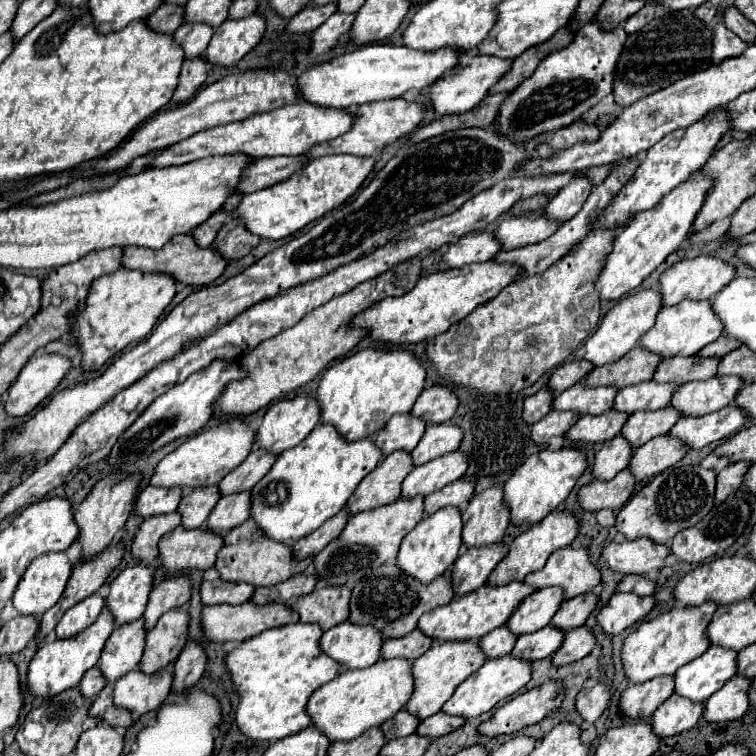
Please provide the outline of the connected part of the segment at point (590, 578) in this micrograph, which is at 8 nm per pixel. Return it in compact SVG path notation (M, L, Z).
M564 547L554 551L544 569L530 573L524 583L534 589L562 587L564 599L572 599L600 585L600 571L590 563L584 547Z

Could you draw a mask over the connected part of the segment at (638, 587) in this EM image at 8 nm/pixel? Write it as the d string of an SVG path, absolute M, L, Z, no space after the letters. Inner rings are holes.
M624 575L624 579L618 583L616 591L620 593L636 593L640 597L652 595L654 591L654 581L644 575Z

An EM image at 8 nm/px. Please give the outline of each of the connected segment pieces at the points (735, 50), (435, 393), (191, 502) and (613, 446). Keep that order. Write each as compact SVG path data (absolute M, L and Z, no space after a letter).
M718 23L714 27L714 31L716 31L716 43L714 43L714 51L712 51L714 63L720 63L728 57L736 57L748 49L748 43L744 43L738 35L728 31L724 25Z
M430 387L420 393L410 415L420 417L424 423L446 423L456 411L456 395L448 387Z
M208 487L200 491L184 491L182 501L176 509L182 515L182 527L188 527L188 529L202 527L218 499L220 499L218 487Z
M614 437L602 445L594 453L594 465L592 465L592 475L598 481L610 481L620 473L622 469L628 467L632 447L626 443L624 437Z

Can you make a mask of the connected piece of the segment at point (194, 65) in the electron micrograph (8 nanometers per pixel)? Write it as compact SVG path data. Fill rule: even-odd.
M202 57L186 59L184 65L182 65L182 71L180 71L180 77L178 77L178 85L176 85L176 91L172 93L170 103L172 105L180 105L184 101L190 101L194 97L194 93L206 81L206 71L208 71L208 65L204 63Z

